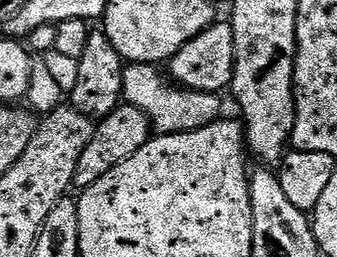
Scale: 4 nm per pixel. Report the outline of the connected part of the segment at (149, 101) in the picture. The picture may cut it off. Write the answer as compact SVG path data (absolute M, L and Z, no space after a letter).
M128 64L124 70L124 86L127 103L142 110L151 120L159 135L169 136L179 132L193 132L210 126L221 119L224 104L214 92L199 92L177 86L167 75L160 73L155 64Z

